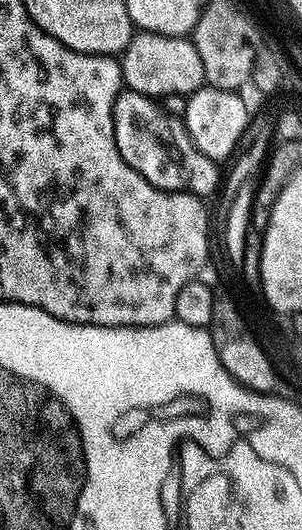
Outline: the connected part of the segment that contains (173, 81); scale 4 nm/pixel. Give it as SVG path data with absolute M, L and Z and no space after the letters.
M138 30L125 47L119 62L124 86L140 95L188 97L200 87L206 86L203 61L199 61L199 53L195 49L192 38L189 37L160 35L154 31Z

